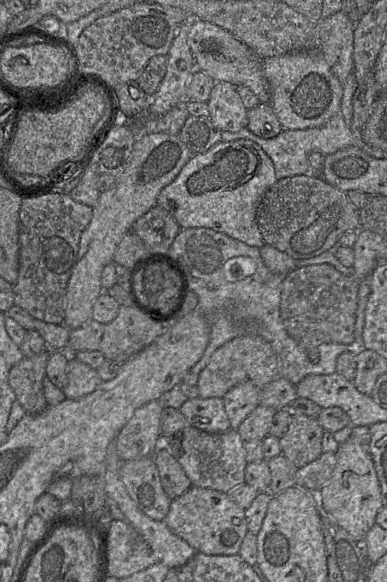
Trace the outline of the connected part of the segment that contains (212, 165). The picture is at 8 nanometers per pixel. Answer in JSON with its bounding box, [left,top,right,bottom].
[157,139,277,246]

